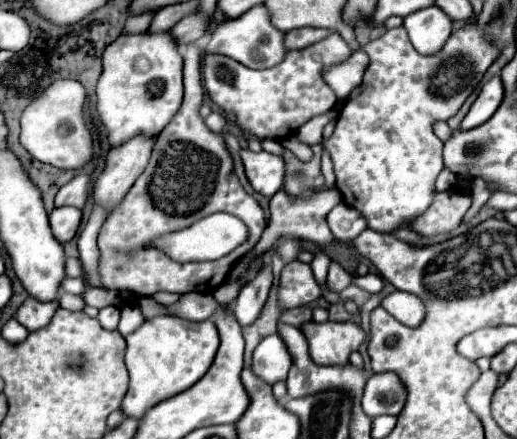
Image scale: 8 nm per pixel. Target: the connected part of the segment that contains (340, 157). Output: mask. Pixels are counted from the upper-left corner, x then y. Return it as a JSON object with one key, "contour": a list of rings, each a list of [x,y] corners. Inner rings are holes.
{"contour":[[[467,23],[449,37],[441,53],[437,53],[435,57],[419,55],[411,45],[405,27],[389,29],[383,37],[369,41],[363,49],[369,55],[369,67],[363,75],[363,83],[343,103],[335,123],[335,131],[329,139],[323,141],[323,147],[329,151],[329,157],[333,161],[337,189],[343,195],[343,201],[365,217],[369,229],[389,233],[399,229],[403,221],[421,215],[431,205],[435,179],[443,169],[443,143],[435,137],[433,123],[439,119],[447,121],[461,109],[465,99],[485,75],[487,67],[495,61],[497,47],[485,41],[483,29],[477,23]]]}

